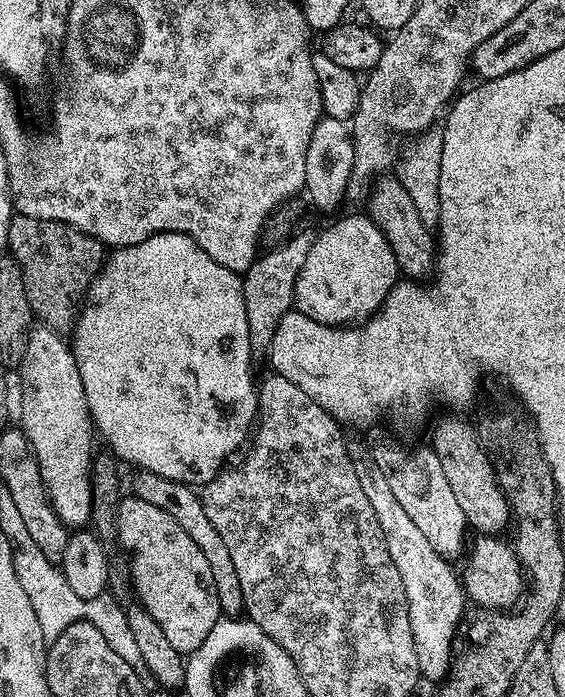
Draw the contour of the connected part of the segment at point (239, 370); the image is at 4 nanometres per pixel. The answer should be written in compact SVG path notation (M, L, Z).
M163 232L146 238L146 242L115 249L105 259L100 273L92 279L70 333L70 347L78 362L78 374L82 374L82 390L86 390L86 402L95 431L99 439L101 436L112 447L111 455L117 461L125 460L133 464L133 469L162 474L162 478L170 478L179 484L203 486L221 472L236 451L239 453L249 443L258 420L260 397L257 377L252 377L254 353L250 346L250 324L246 322L244 282L241 273L232 272L214 262L214 258L210 258L210 254L198 246L193 236L181 232Z

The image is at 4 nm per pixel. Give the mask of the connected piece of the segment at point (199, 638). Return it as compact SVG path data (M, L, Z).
M131 494L125 495L118 506L116 540L128 551L130 584L140 595L139 607L162 626L174 650L182 654L198 650L206 642L206 634L222 619L214 573L198 550L198 542L166 510Z

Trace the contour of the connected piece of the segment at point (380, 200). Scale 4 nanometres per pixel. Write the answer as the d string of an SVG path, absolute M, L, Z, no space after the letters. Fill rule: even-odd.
M384 174L373 183L366 197L366 215L382 230L386 242L390 242L390 250L394 250L396 267L405 277L427 277L435 269L437 241L434 239L433 229L422 222L418 209L414 207L414 201L410 194L406 194L406 186L392 174ZM428 272L428 273L427 273Z

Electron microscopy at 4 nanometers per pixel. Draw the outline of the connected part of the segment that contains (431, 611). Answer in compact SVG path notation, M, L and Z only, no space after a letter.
M349 439L348 453L354 464L354 474L358 474L358 482L362 485L362 491L366 494L374 514L378 514L378 526L382 530L382 538L386 538L386 550L390 550L390 562L394 562L398 574L402 578L402 586L406 589L406 606L410 610L410 634L414 634L414 654L418 654L418 666L421 677L425 681L443 681L448 674L448 668L452 665L452 643L456 641L456 631L460 625L460 619L466 611L466 595L457 569L452 569L449 561L434 546L430 546L429 540L418 530L418 525L409 518L406 510L400 505L393 494L378 462L374 462L369 445L360 440Z

